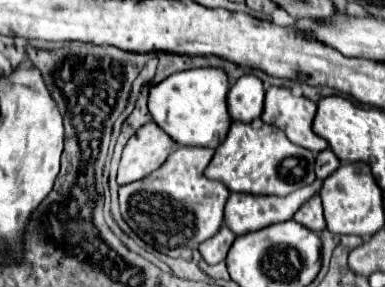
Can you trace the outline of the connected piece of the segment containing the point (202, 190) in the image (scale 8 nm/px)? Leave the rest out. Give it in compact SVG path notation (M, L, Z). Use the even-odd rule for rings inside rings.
M178 146L162 168L142 180L120 186L122 218L146 244L154 246L158 252L178 258L186 250L198 248L220 230L230 190L220 180L210 180L204 176L212 156L212 148Z

